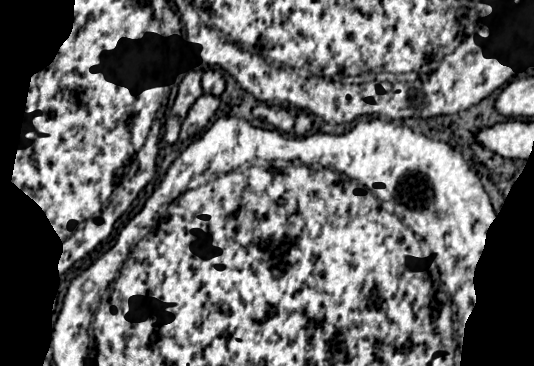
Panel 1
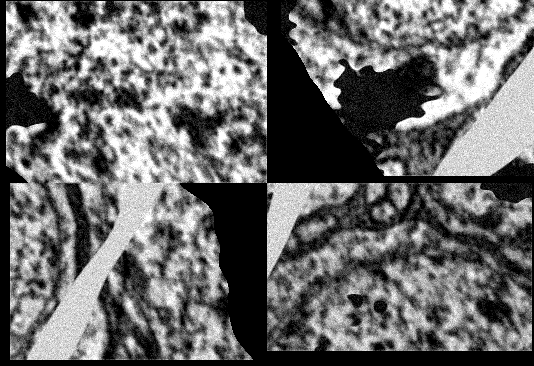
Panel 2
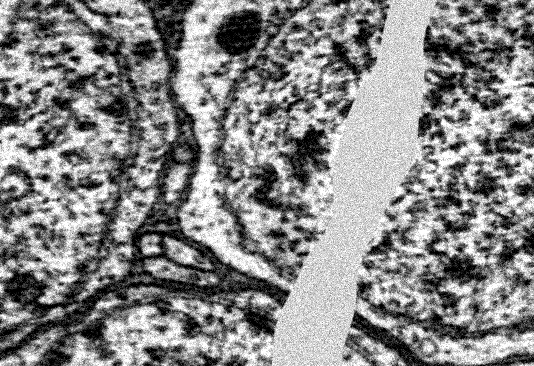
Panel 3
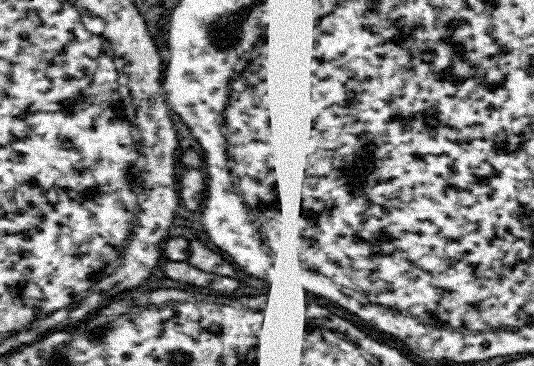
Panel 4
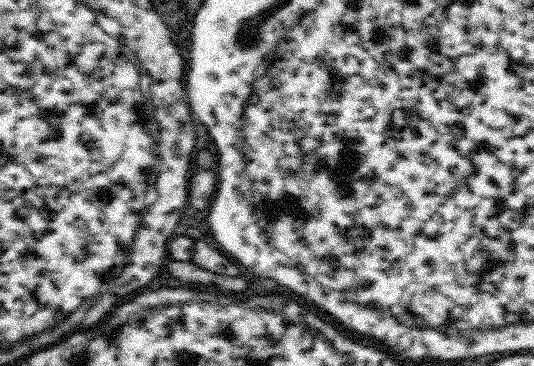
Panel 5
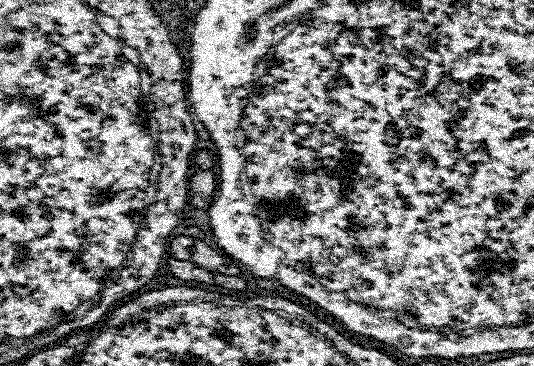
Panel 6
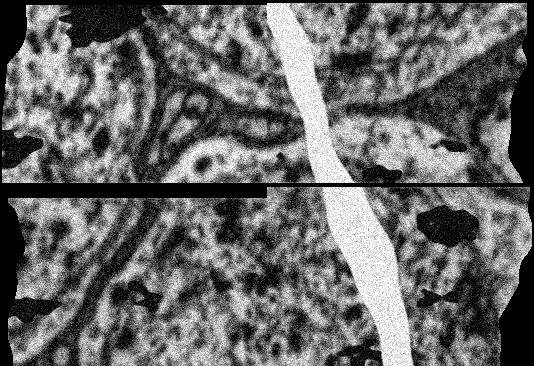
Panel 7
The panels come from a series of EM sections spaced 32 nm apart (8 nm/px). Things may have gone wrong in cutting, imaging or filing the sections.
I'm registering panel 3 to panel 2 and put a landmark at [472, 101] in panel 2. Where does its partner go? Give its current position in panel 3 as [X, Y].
[179, 69]

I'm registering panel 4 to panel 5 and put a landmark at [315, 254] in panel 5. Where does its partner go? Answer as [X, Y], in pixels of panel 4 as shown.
[327, 255]

